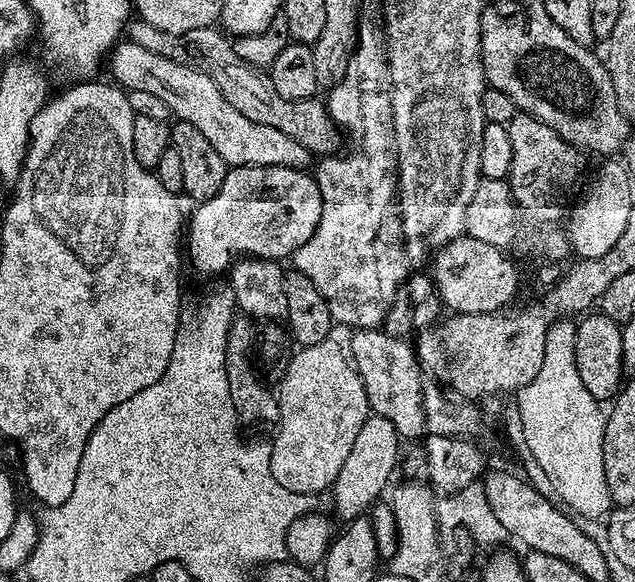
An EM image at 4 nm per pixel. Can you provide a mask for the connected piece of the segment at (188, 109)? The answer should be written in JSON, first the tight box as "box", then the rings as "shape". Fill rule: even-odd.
{"box":[109,39,313,170],"shape":[[[124,39],[115,45],[109,53],[109,68],[111,64],[111,72],[114,83],[118,87],[127,92],[136,92],[142,90],[153,94],[157,98],[161,98],[161,102],[165,102],[165,106],[169,106],[172,117],[175,120],[184,120],[189,122],[189,126],[197,126],[197,130],[201,130],[201,134],[205,134],[205,138],[217,149],[217,154],[221,154],[221,158],[232,168],[240,168],[241,166],[285,166],[286,168],[297,168],[300,170],[308,167],[307,163],[313,160],[313,156],[305,146],[301,146],[294,138],[275,130],[270,126],[261,126],[260,123],[254,123],[226,102],[224,95],[217,90],[217,85],[209,78],[209,75],[195,70],[193,66],[181,65],[169,58],[155,54],[150,50],[145,50],[144,46],[139,46],[137,42],[131,39]]]}

